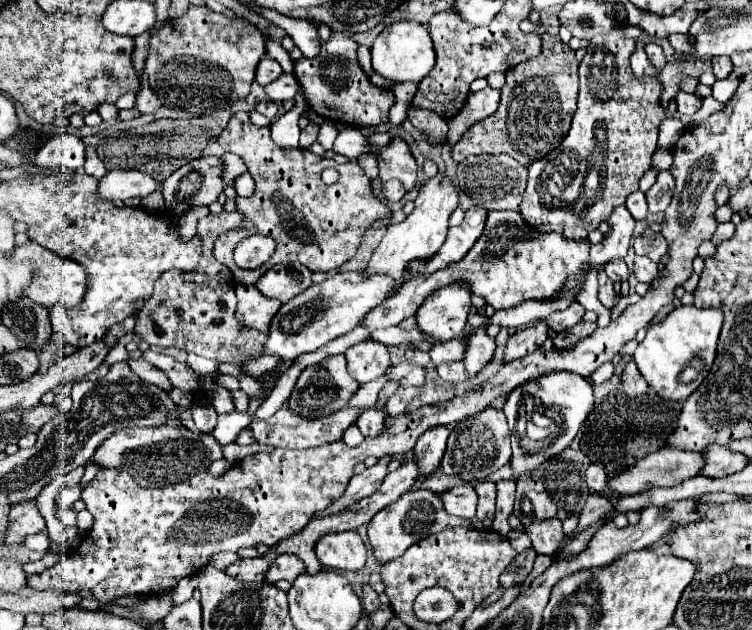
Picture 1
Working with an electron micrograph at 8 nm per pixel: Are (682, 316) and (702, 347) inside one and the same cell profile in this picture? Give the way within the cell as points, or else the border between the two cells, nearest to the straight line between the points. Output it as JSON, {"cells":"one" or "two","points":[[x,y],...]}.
{"cells":"one","points":[[696,331]]}

